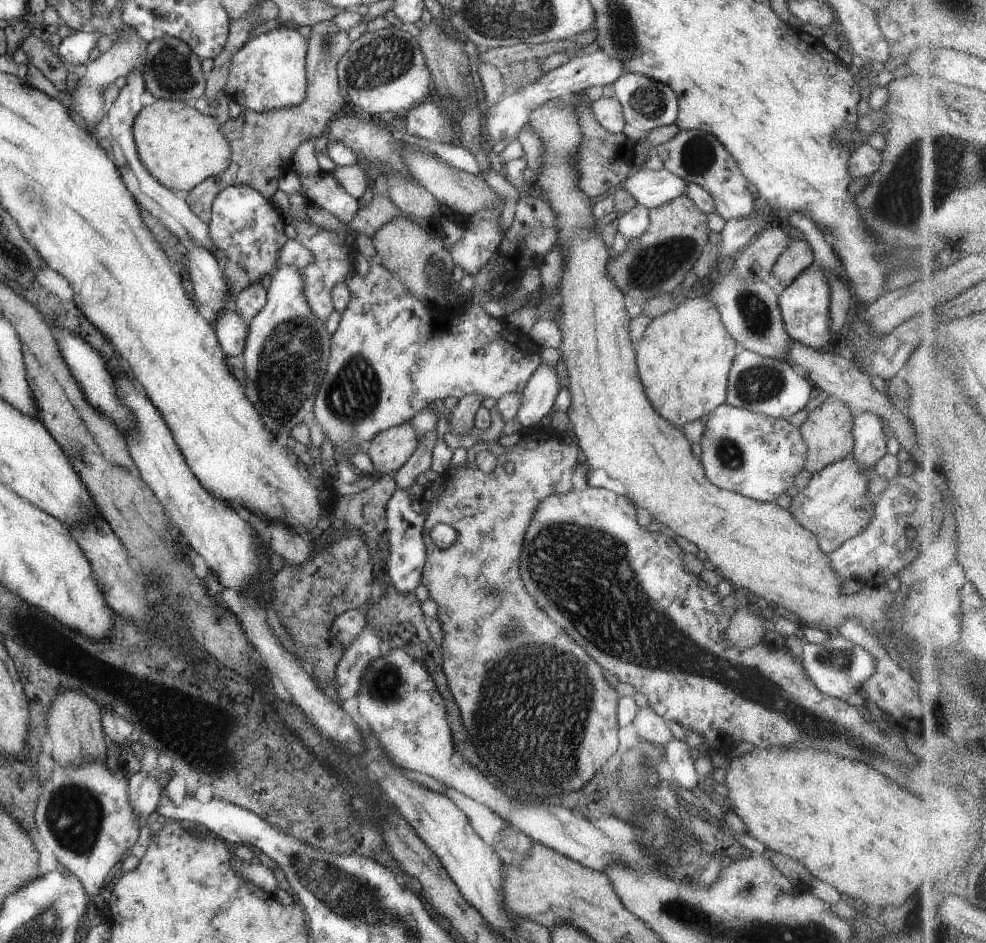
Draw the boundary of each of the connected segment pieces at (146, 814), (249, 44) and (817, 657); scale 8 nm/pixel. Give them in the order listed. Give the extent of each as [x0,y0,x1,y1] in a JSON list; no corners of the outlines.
[[128,770,165,826],[224,24,308,113],[800,634,877,699]]

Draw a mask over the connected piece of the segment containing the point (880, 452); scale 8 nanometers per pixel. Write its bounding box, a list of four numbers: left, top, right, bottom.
[850,412,889,470]

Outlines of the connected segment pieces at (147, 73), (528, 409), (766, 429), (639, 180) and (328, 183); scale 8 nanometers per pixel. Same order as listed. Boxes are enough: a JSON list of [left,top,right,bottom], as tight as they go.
[[142,38,206,104],[515,362,560,431],[699,403,807,503],[624,169,689,210],[298,171,362,224]]

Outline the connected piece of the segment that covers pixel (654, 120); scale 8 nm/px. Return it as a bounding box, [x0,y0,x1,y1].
[613,71,680,133]

